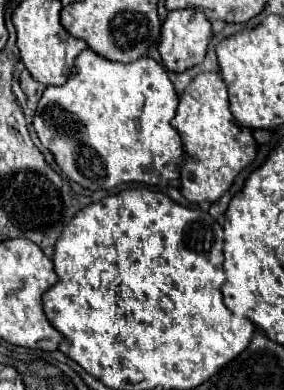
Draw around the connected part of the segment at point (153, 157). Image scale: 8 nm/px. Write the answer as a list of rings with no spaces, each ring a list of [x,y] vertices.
[[[85,49],[75,59],[75,69],[65,85],[45,87],[35,111],[33,127],[41,143],[55,155],[55,161],[63,173],[85,189],[107,191],[121,183],[175,183],[180,177],[175,165],[183,161],[185,155],[183,141],[179,139],[175,127],[171,127],[177,105],[179,95],[159,61],[143,57],[135,63],[115,63]]]

